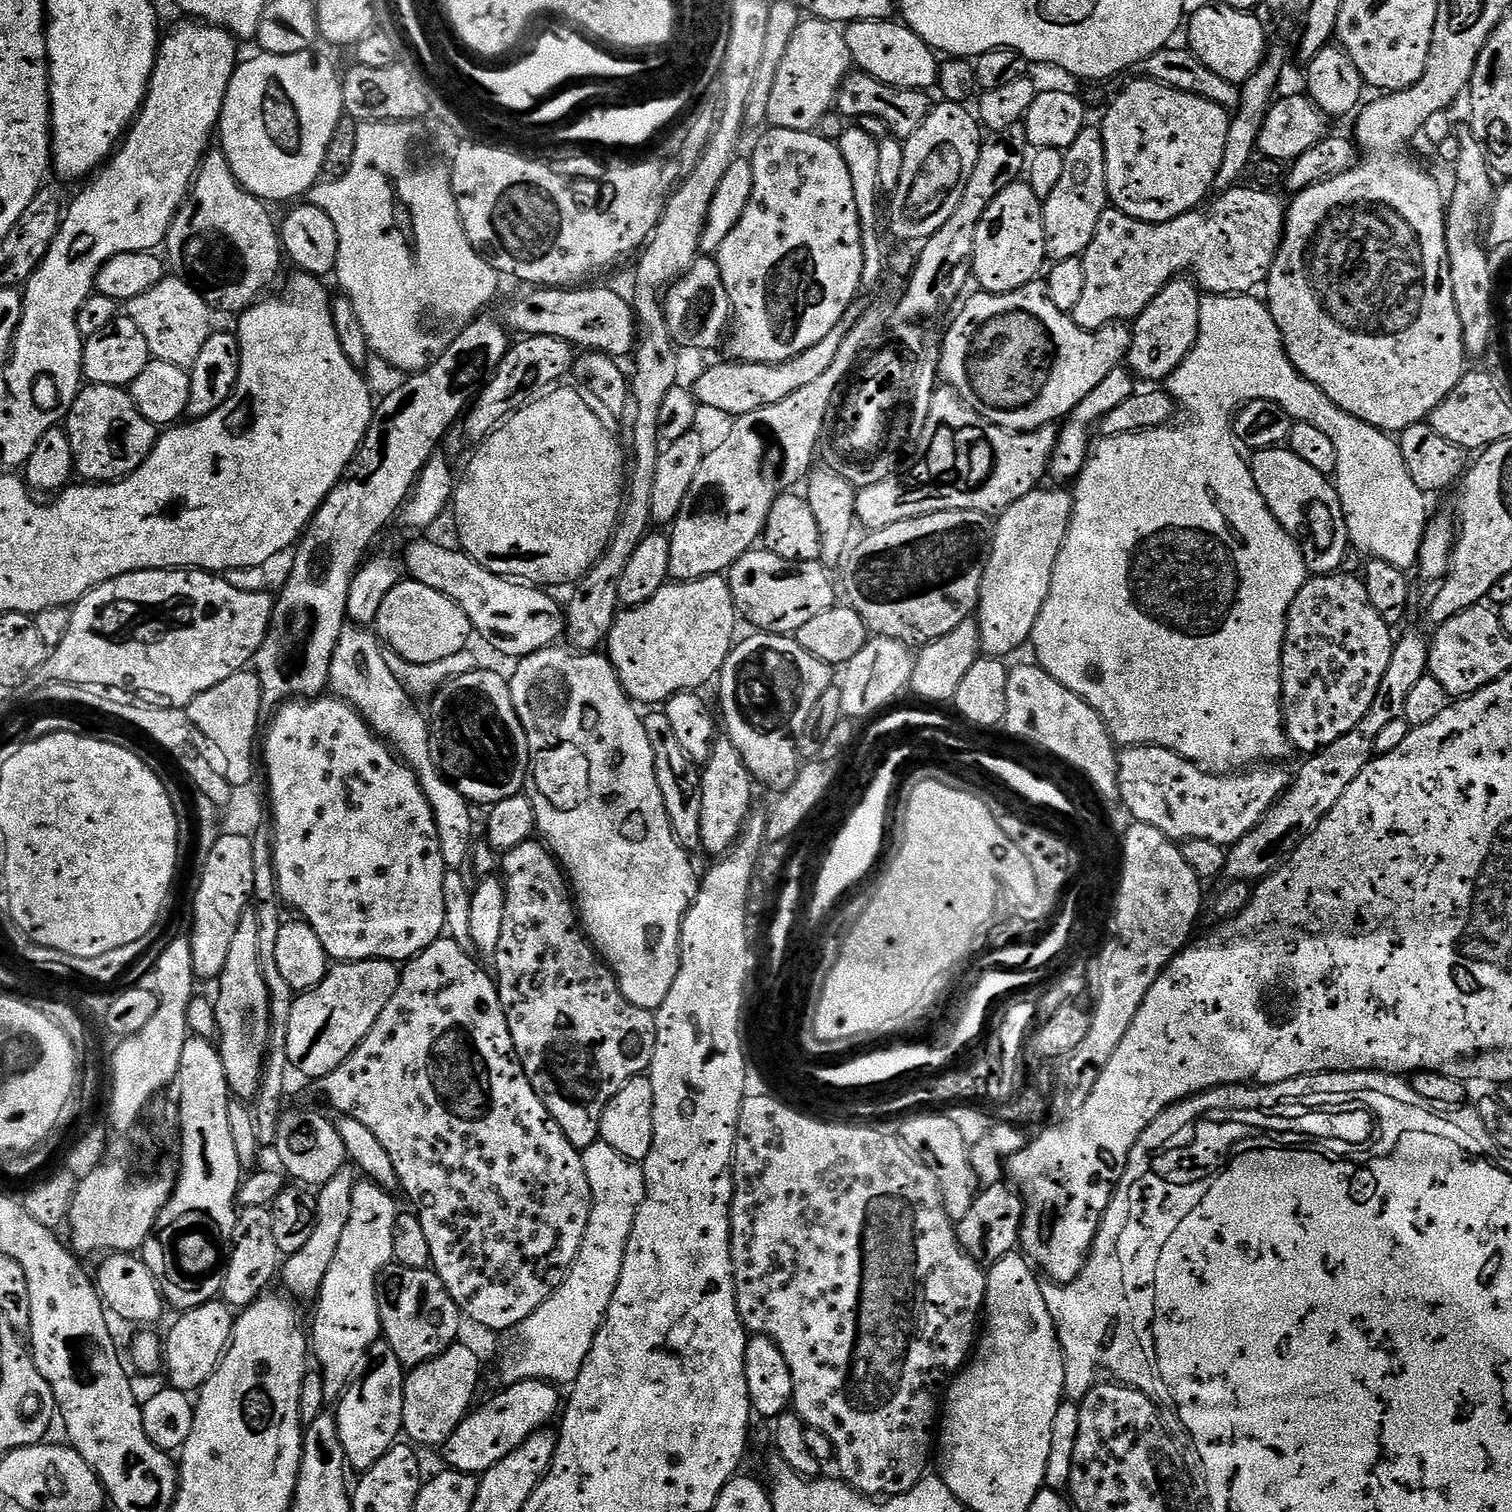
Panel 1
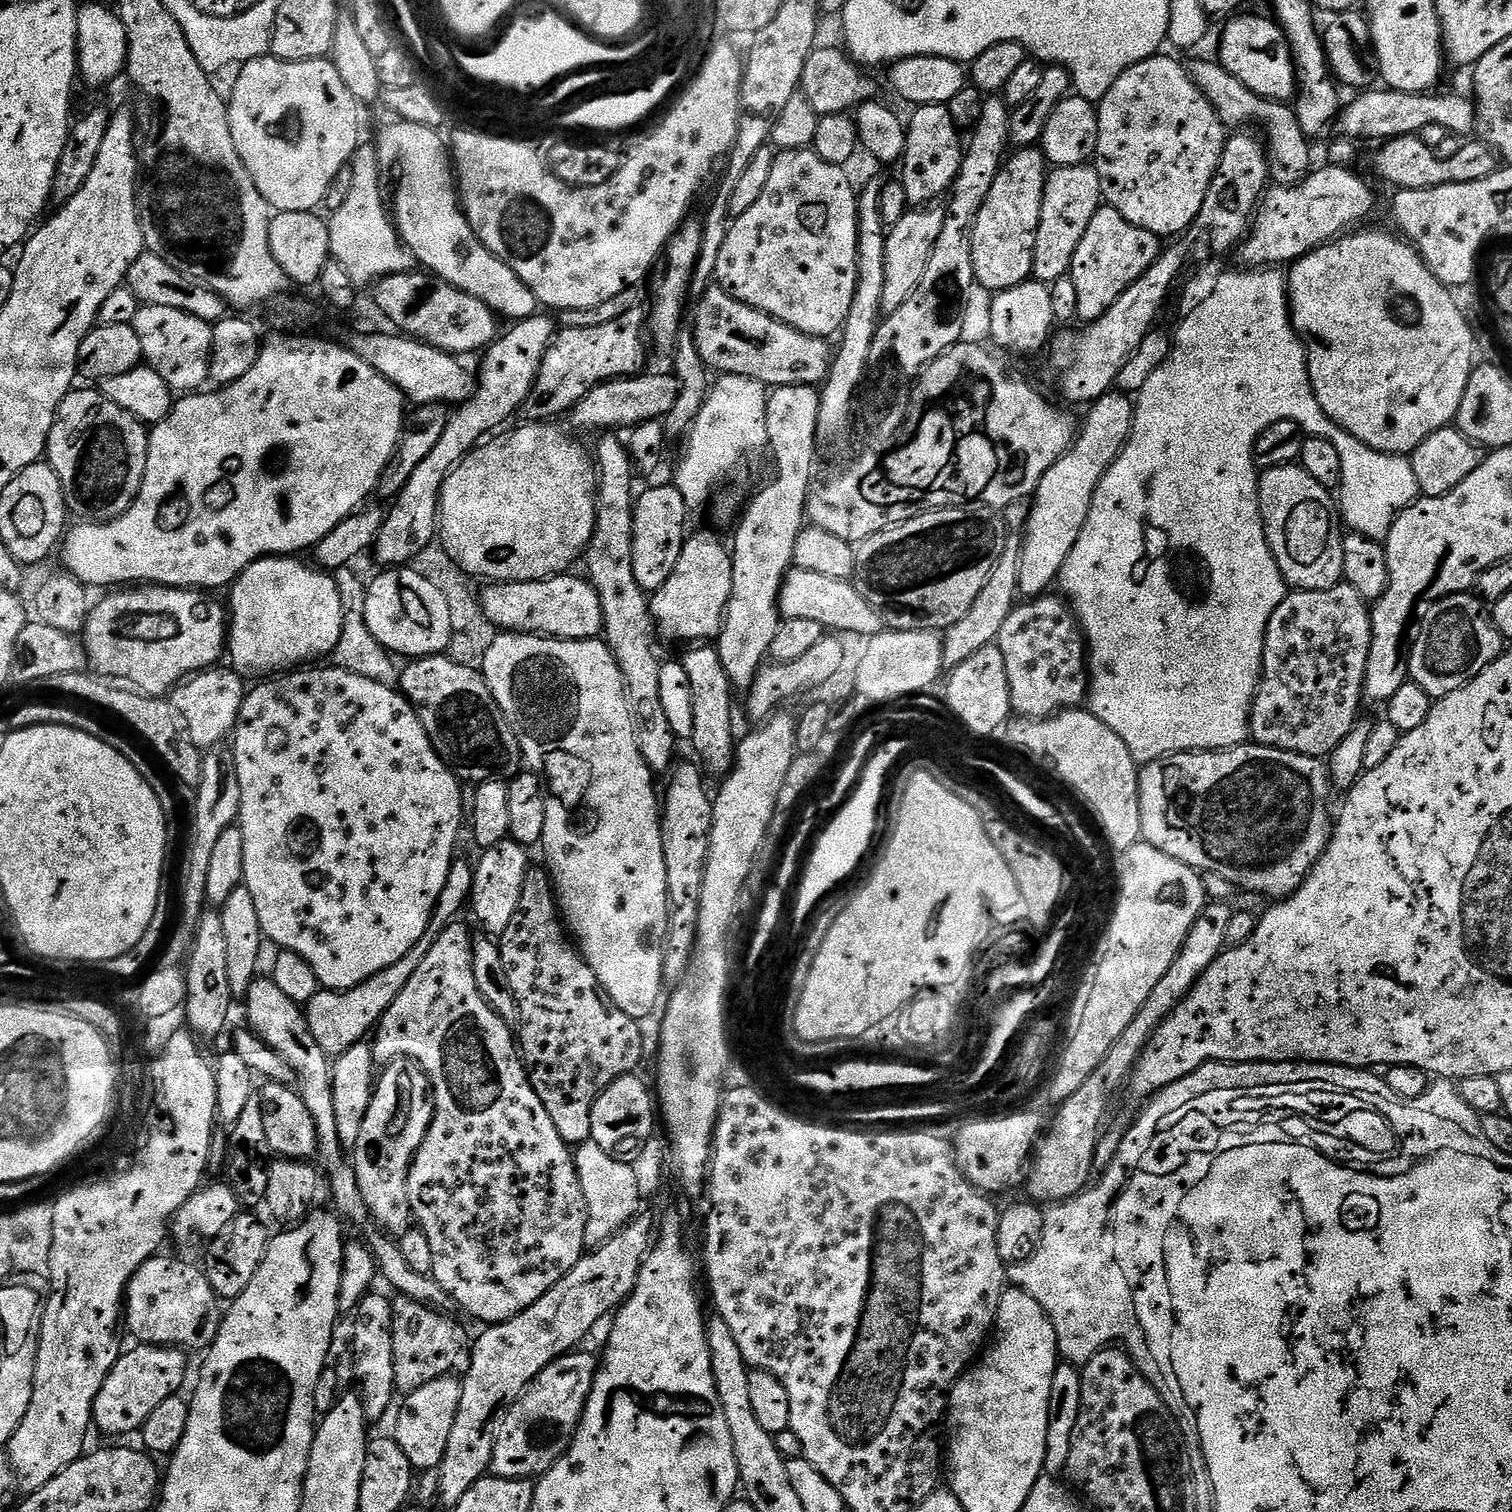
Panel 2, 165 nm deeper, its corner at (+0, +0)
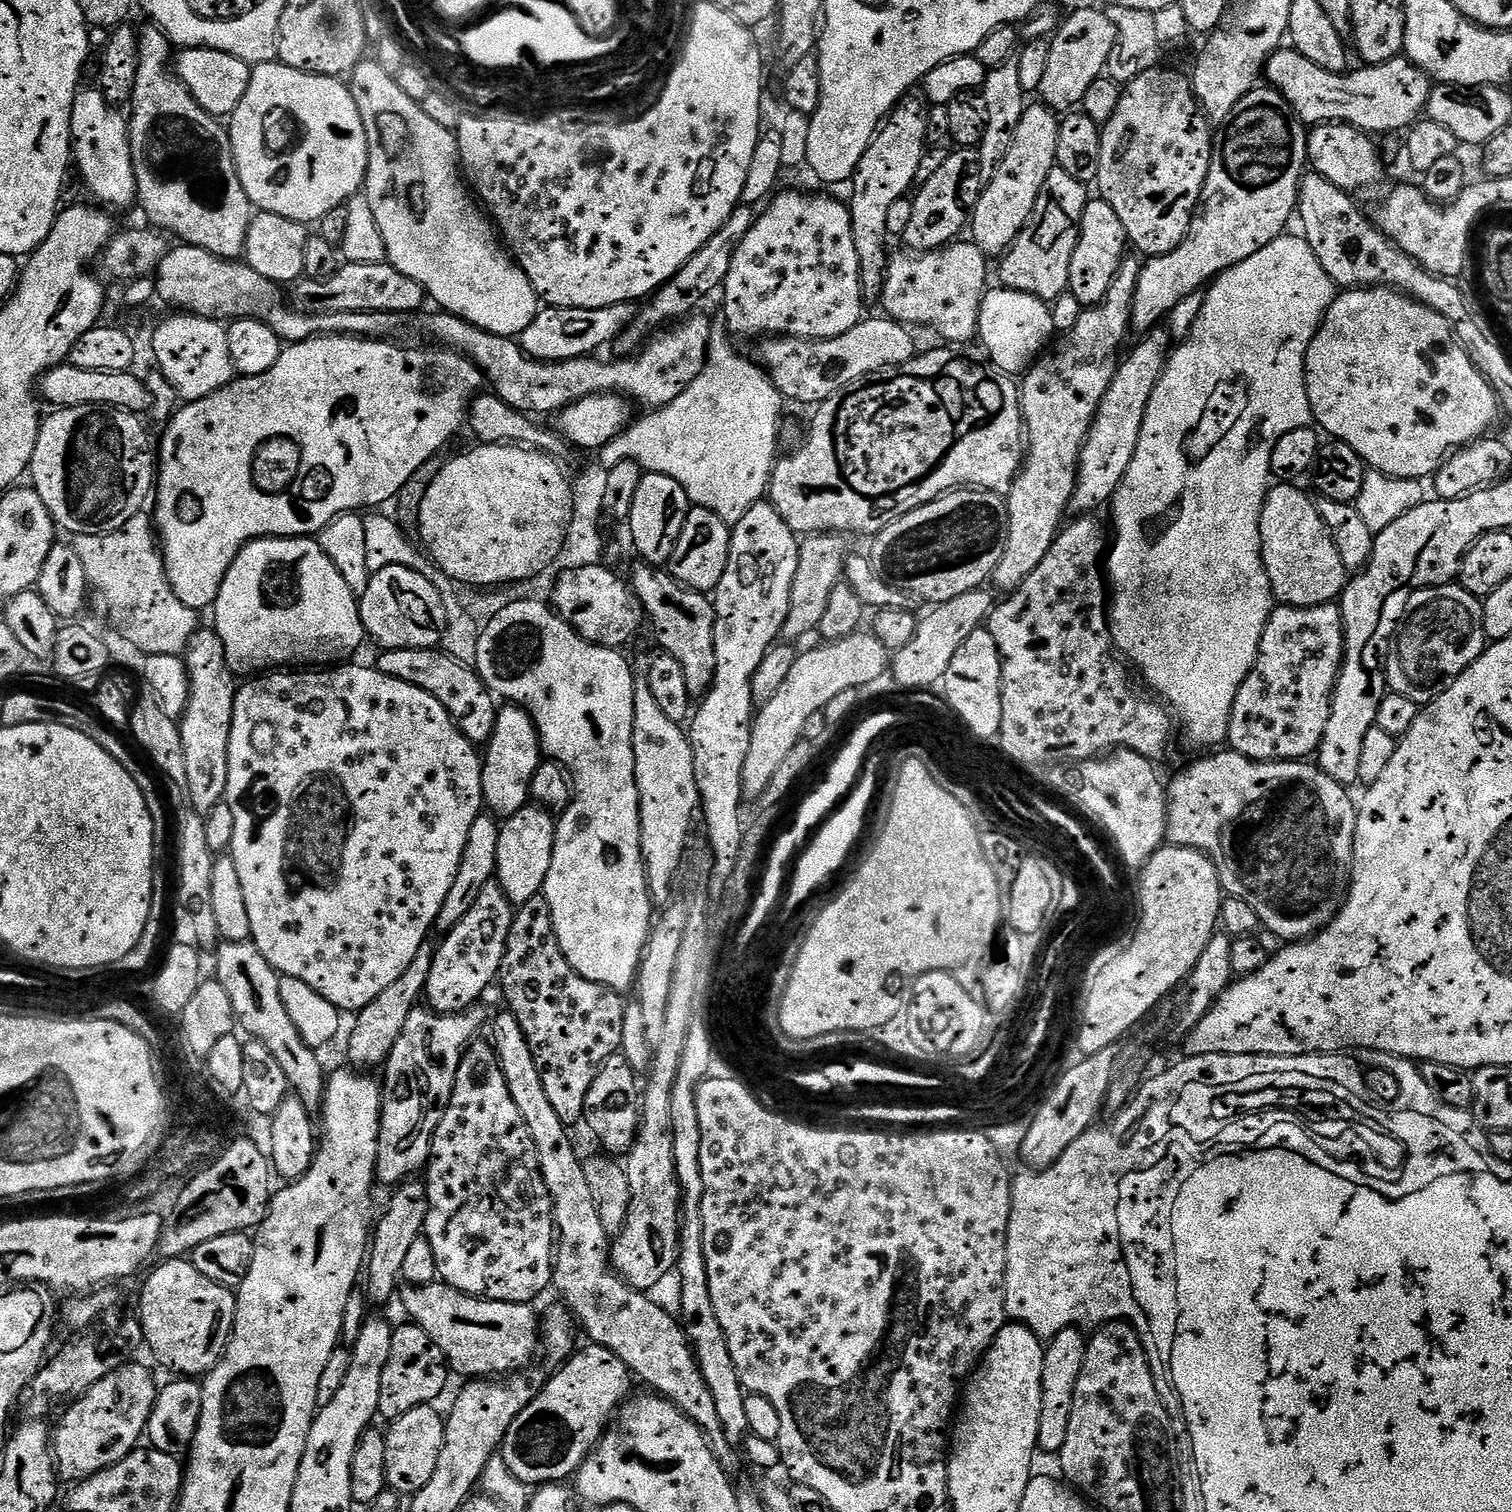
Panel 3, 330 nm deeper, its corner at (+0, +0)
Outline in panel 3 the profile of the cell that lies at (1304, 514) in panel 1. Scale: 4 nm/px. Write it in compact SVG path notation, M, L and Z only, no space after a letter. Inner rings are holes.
M1276 482L1268 489L1260 515L1260 553L1264 569L1270 578L1273 597L1281 605L1290 608L1309 608L1319 604L1331 604L1344 590L1346 573L1342 558L1338 558L1338 546L1334 546L1330 529L1324 524L1316 508L1316 500L1308 497L1292 482Z

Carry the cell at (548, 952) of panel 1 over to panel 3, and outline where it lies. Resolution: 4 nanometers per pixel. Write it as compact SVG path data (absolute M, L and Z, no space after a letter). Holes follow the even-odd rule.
M543 894L515 909L506 954L500 963L498 988L499 984L507 1011L515 1014L522 1034L526 1034L530 1054L534 1054L538 1074L542 1074L546 1099L564 1124L579 1125L584 1119L586 1094L598 1070L619 1053L625 997L582 978L566 962Z

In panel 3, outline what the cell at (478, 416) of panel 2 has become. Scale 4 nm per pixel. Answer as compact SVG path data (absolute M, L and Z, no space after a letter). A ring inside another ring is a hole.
M635 303L615 304L601 308L554 308L537 311L534 322L520 333L518 343L524 353L535 360L579 360L591 357L599 348L607 349L636 319Z

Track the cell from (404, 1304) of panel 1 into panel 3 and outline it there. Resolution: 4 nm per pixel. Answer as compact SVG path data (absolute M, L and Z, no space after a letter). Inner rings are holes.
M404 1322L401 1328L393 1327L390 1358L386 1358L386 1370L382 1370L379 1415L385 1416L385 1421L391 1422L409 1410L436 1402L448 1384L448 1376L450 1377L448 1359L444 1357L442 1350L438 1350L438 1346L434 1346L426 1330L411 1322Z

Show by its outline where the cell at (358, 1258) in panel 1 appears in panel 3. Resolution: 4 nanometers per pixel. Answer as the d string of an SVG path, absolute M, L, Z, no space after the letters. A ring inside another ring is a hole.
M418 1006L410 1014L410 1018L406 1018L406 1027L403 1028L402 1034L398 1034L398 1042L394 1042L394 1050L390 1050L388 1059L382 1065L382 1091L380 1093L380 1133L378 1134L378 1158L376 1159L376 1170L374 1173L375 1179L380 1180L384 1184L392 1184L391 1186L399 1185L401 1182L407 1181L409 1178L417 1175L416 1171L423 1169L428 1163L428 1157L432 1154L432 1136L438 1130L438 1122L444 1116L445 1110L448 1108L448 1103L452 1097L454 1090L454 1082L458 1074L458 1066L460 1060L464 1057L464 1050L469 1044L473 1043L476 1031L486 1024L486 1016L484 1020L484 1012L480 1006L473 1006L464 1009L463 1012L454 1012L445 1014L442 1012L434 1012L427 1006Z

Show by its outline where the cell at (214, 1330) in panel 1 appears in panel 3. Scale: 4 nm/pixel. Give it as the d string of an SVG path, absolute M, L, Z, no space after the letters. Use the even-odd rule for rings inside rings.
M129 1362L120 1368L115 1368L106 1378L102 1378L102 1382L94 1382L94 1386L90 1386L90 1390L86 1390L84 1396L65 1407L68 1409L65 1410L60 1425L55 1425L51 1439L52 1450L56 1457L56 1471L61 1481L75 1482L98 1474L98 1470L106 1470L122 1462L122 1458L130 1455L141 1443L148 1430L148 1419L156 1401L158 1383L156 1384L151 1370L146 1365L136 1363Z

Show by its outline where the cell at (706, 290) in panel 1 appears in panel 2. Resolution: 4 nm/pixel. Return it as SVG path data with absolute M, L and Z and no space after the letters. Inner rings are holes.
M719 286L708 288L698 302L696 345L713 373L744 376L773 389L803 384L820 386L827 380L832 370L834 348L825 337L799 332L791 324L783 324L762 310L743 304Z

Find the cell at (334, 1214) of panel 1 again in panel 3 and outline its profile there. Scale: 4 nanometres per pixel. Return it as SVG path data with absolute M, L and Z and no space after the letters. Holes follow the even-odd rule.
M431 943L424 944L422 950L418 950L414 962L410 962L409 968L387 990L382 990L382 994L378 994L378 998L374 998L370 1006L355 1013L353 1020L356 1021L353 1022L352 1033L348 1036L348 1060L353 1069L379 1069L388 1059L390 1050L394 1050L394 1042L398 1042L398 1034L402 1034L406 1027L406 1018L410 1018L412 1011L421 1003L426 978L430 978L433 951Z

